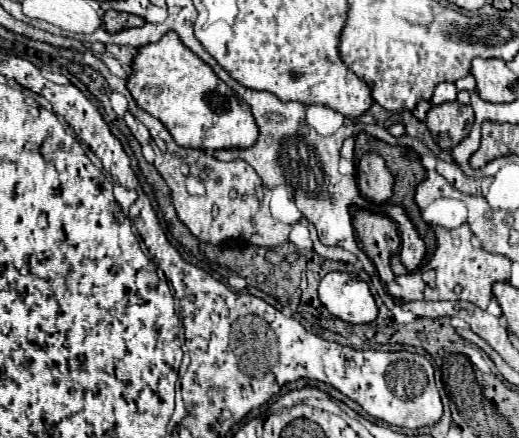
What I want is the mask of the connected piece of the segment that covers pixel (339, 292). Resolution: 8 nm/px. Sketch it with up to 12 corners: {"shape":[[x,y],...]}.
{"shape":[[327,273],[319,299],[331,315],[363,325],[377,319],[369,285]]}

